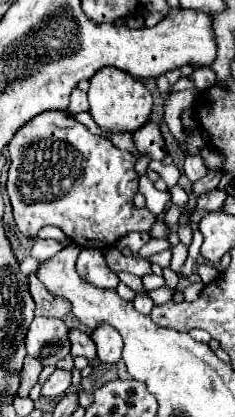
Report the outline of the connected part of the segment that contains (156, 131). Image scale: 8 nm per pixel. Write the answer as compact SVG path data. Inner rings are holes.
M148 122L142 128L138 128L138 132L132 132L132 140L134 140L136 150L140 154L146 154L152 160L162 160L166 156L164 138L156 122Z

